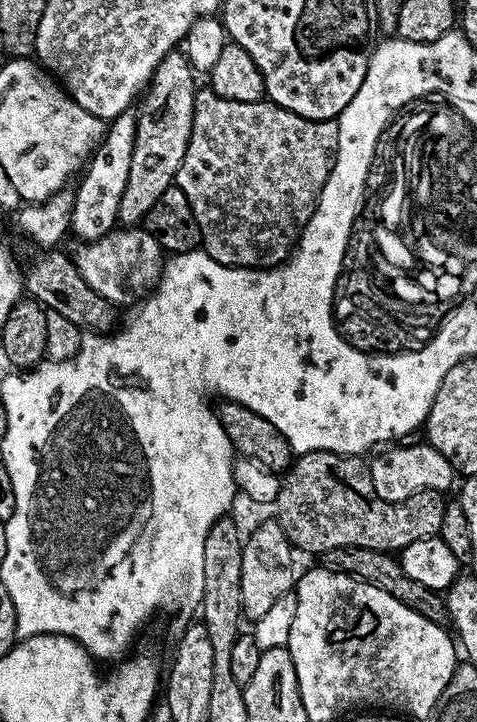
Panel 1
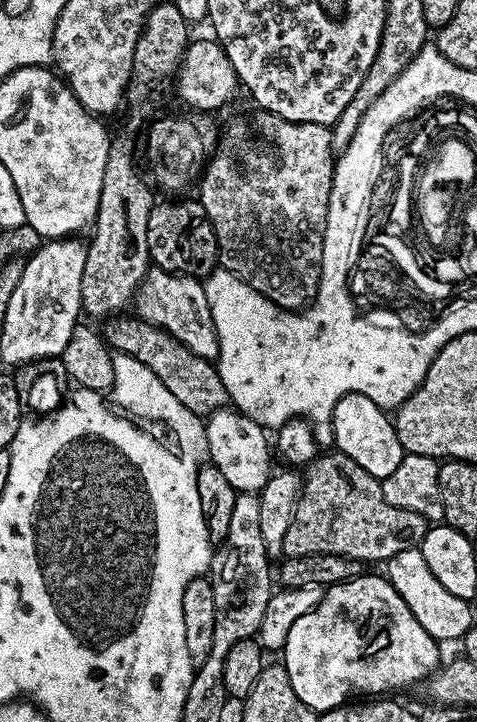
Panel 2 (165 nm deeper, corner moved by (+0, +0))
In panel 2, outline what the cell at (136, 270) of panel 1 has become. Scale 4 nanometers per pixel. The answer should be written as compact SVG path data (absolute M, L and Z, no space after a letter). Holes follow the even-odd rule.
M149 267L143 284L136 289L134 312L147 324L166 330L182 346L186 346L198 358L215 361L220 355L220 339L214 326L210 302L204 293L203 283L194 276L177 276L161 268Z

